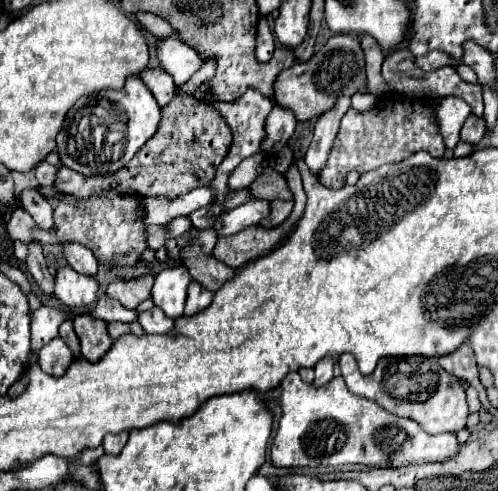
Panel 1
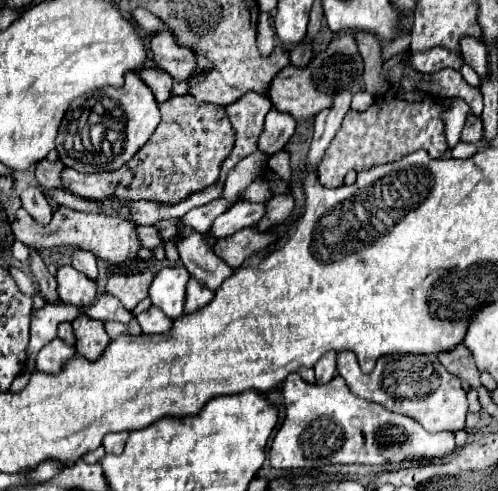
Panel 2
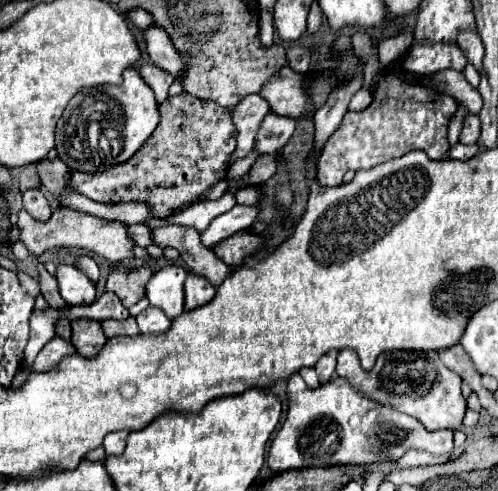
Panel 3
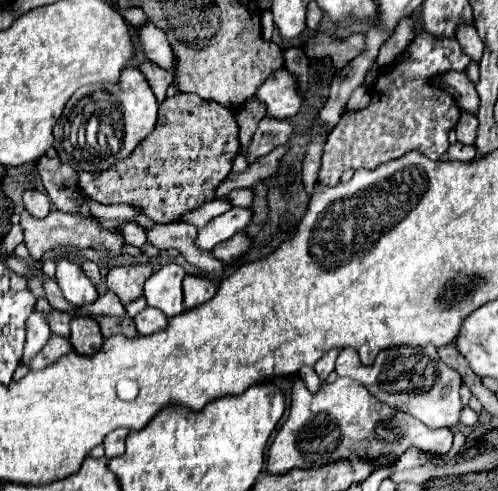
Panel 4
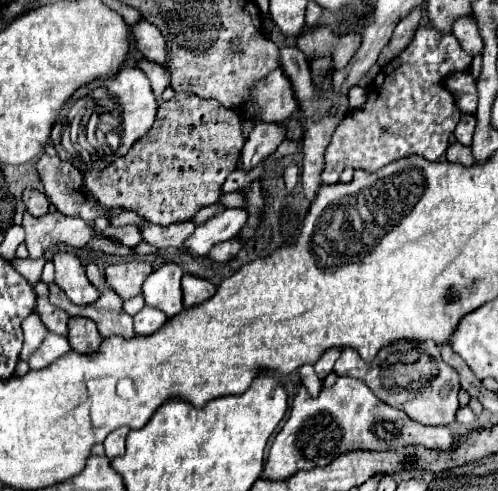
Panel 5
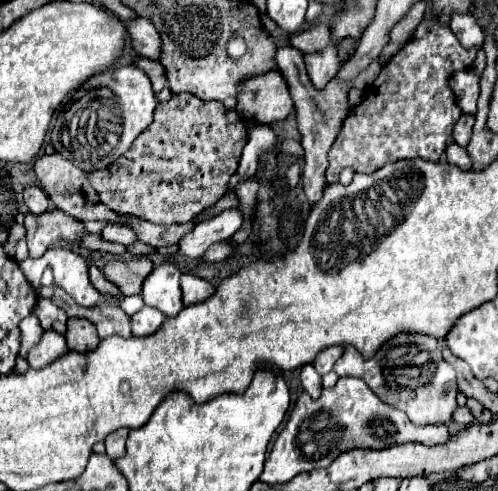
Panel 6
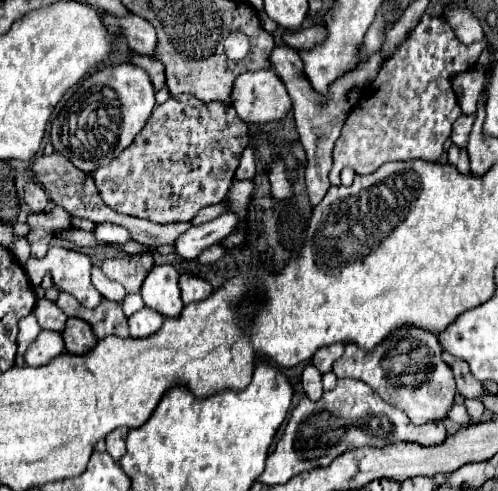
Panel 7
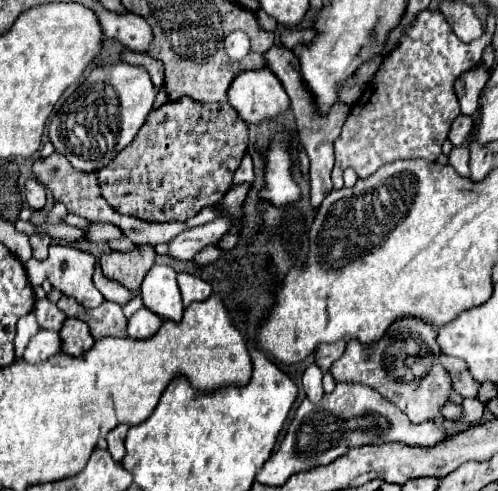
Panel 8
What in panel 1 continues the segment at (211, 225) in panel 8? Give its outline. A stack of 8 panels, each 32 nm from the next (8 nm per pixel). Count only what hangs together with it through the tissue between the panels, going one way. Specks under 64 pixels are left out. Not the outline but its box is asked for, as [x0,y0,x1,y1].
[214,200,270,236]

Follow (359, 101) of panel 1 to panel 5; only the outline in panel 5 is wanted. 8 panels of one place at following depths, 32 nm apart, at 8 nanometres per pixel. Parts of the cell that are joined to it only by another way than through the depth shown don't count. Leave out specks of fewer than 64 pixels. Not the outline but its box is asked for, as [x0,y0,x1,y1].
[348,86,368,110]

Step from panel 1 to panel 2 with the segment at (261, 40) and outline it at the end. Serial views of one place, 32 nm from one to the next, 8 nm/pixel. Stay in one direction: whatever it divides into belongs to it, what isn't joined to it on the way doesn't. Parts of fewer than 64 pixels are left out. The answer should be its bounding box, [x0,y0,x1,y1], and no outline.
[258,14,274,58]

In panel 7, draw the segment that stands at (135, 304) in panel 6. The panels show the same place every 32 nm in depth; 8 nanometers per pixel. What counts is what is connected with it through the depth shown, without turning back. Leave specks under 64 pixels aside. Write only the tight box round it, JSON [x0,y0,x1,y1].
[122,294,144,316]

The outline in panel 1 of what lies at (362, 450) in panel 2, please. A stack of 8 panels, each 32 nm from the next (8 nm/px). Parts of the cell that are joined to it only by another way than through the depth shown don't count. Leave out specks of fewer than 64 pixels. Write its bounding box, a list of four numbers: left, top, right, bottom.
[270,372,460,468]

